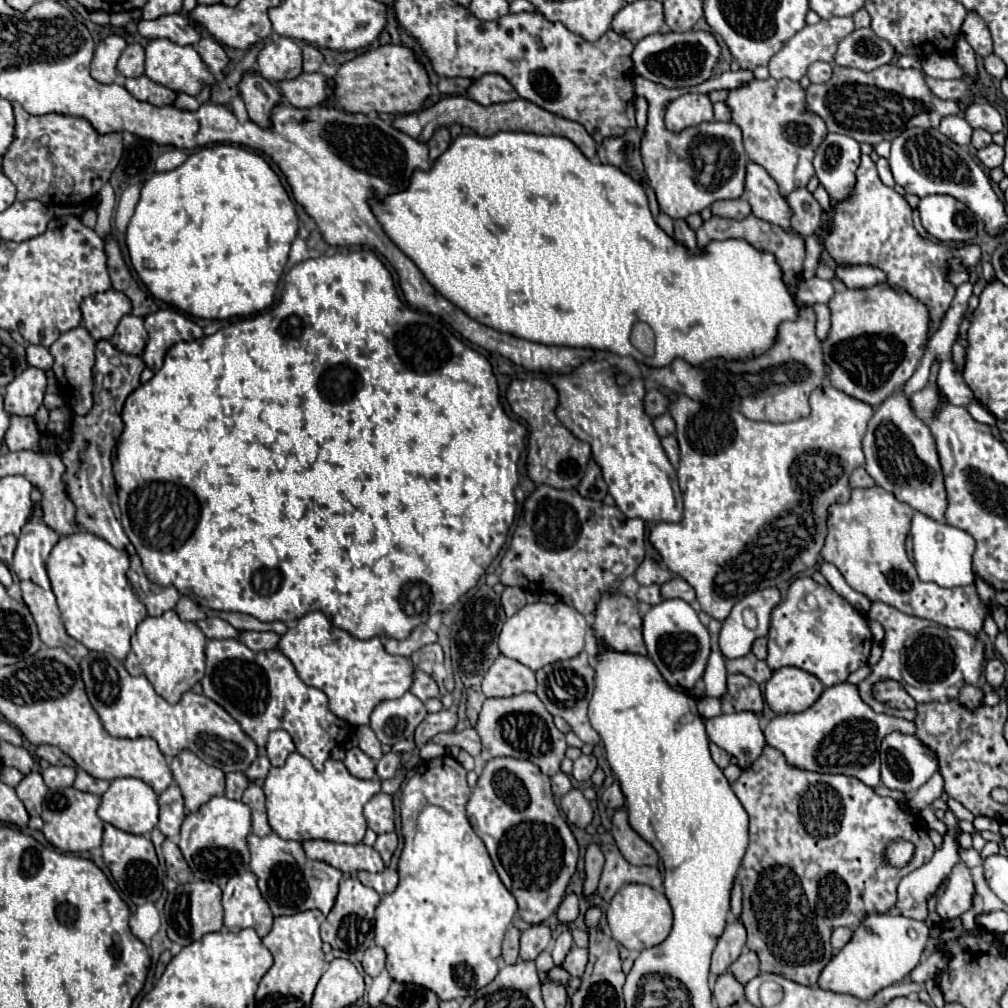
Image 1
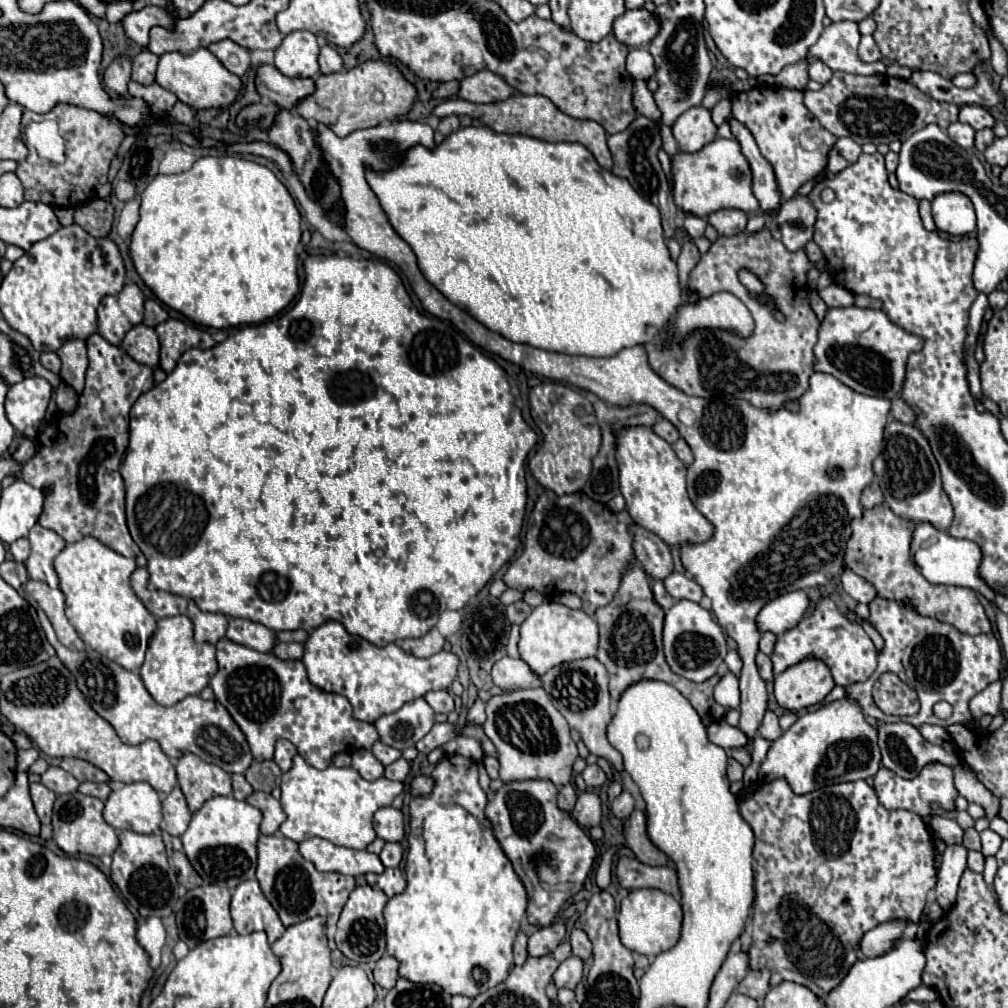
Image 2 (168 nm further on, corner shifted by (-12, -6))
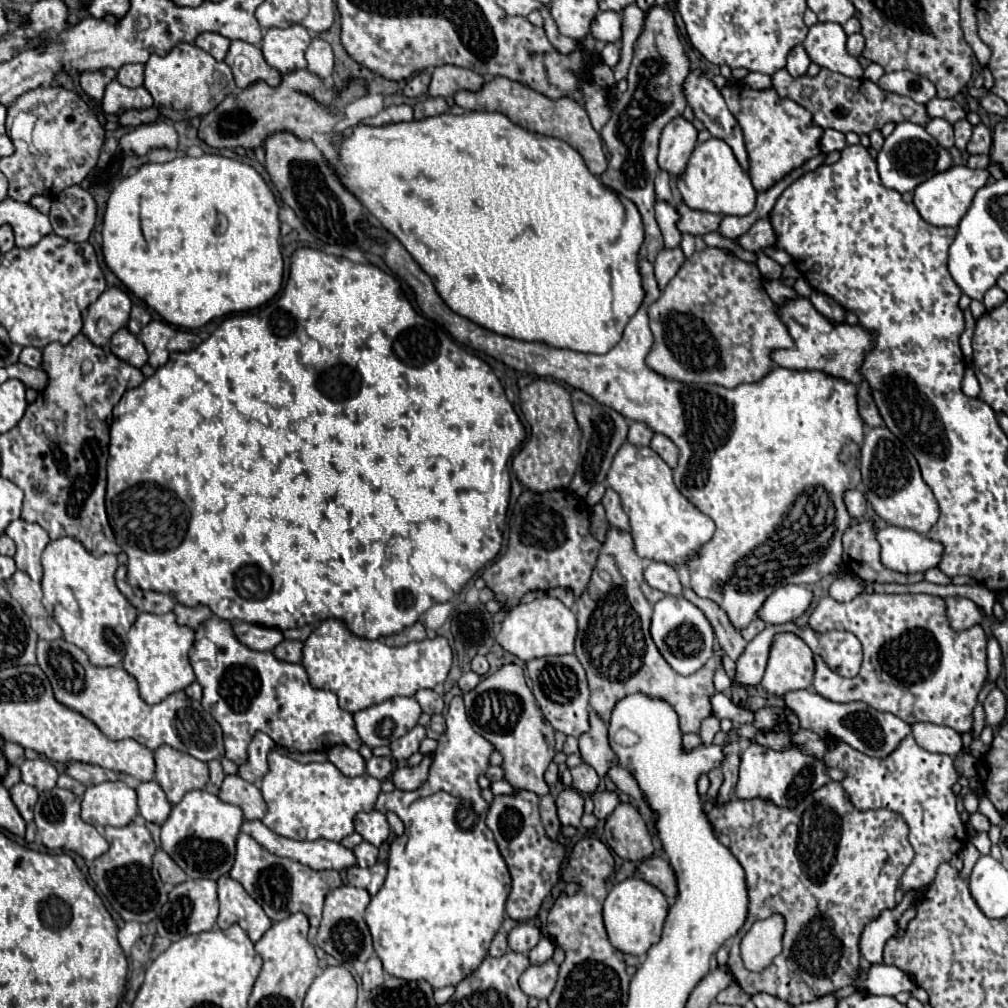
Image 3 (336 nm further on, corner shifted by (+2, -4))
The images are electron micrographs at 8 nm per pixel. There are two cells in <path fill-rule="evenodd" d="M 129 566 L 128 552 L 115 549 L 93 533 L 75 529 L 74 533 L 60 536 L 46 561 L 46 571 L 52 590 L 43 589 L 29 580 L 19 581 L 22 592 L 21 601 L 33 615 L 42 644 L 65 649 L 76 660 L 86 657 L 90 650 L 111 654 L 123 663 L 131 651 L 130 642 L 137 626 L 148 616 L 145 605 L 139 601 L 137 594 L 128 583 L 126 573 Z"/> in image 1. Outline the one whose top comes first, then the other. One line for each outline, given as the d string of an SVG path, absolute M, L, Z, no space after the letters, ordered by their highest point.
M78 529L69 535L60 536L46 561L47 575L67 633L87 650L111 654L122 663L131 651L130 642L137 626L148 616L145 605L139 601L137 594L128 583L126 573L129 566L128 552L115 549L101 537Z
M20 580L21 601L33 615L39 637L44 646L65 649L76 660L83 659L89 650L67 633L52 590L46 590L35 582Z

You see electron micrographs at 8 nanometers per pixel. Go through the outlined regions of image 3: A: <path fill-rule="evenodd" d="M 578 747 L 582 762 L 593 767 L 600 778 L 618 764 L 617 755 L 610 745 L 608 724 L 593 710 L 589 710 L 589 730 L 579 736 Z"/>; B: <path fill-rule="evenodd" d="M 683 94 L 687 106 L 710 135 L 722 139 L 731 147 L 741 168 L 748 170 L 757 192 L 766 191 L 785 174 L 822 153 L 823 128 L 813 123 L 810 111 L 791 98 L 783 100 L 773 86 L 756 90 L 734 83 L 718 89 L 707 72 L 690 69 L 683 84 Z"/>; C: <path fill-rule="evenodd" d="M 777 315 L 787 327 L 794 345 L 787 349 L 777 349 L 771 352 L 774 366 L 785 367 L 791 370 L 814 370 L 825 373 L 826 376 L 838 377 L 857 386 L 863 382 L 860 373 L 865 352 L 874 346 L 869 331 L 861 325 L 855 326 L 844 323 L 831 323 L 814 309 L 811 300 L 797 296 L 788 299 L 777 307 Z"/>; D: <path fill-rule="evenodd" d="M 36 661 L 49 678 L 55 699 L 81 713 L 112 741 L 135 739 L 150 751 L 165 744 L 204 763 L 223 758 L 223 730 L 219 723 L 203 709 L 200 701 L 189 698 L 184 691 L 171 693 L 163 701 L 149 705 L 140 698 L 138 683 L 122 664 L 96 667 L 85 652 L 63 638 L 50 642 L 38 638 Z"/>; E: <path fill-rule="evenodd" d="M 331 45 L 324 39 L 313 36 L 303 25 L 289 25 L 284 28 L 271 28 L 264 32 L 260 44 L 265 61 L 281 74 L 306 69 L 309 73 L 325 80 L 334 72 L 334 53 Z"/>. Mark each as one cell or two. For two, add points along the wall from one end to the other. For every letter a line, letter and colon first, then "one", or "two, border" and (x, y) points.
A: one
B: two, border (720, 89), (719, 91), (726, 107), (741, 129), (748, 160), (748, 170)
C: one
D: one
E: two, border (313, 36), (304, 53), (304, 59), (307, 64), (306, 68)

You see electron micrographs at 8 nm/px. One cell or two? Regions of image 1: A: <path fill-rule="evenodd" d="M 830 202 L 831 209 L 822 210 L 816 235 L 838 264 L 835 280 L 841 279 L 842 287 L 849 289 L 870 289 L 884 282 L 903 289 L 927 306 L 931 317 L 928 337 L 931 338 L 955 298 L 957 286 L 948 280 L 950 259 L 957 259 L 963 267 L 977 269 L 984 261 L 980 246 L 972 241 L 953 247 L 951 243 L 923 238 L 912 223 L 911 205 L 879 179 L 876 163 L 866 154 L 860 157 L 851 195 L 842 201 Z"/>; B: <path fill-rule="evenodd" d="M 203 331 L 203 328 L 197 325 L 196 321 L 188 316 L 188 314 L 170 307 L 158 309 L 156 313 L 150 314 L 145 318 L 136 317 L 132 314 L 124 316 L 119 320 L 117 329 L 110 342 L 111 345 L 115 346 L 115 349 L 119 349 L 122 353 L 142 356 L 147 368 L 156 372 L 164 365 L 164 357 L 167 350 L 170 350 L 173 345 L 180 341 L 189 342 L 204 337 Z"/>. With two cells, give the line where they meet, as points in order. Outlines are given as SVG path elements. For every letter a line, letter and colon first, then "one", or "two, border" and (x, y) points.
A: two, border (838, 265), (867, 264), (878, 268), (884, 274), (886, 281)
B: two, border (144, 318), (143, 324), (147, 331), (147, 339), (141, 353), (142, 355)

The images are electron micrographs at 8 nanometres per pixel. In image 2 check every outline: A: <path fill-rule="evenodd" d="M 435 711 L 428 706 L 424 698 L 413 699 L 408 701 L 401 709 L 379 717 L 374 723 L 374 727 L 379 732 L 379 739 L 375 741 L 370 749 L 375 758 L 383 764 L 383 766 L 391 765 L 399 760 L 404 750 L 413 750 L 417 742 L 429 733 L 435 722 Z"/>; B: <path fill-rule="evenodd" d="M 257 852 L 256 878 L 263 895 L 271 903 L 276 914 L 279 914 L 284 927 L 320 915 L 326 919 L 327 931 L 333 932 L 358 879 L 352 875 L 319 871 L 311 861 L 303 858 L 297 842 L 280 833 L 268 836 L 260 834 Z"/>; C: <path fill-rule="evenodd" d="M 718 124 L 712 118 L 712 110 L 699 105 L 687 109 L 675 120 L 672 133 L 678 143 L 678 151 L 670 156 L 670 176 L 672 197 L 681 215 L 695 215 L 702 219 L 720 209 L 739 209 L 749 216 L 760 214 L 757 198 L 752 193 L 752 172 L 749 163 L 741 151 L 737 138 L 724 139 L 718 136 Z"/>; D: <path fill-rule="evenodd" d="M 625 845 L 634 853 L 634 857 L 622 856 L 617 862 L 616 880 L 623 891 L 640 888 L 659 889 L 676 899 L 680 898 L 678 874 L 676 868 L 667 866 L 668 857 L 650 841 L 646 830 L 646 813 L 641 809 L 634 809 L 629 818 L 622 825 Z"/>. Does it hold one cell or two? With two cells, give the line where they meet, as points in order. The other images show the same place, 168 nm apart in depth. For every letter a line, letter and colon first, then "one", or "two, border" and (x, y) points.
A: two, border (379, 738), (390, 746), (401, 752)
B: one
C: two, border (717, 136), (694, 152), (678, 150)
D: two, border (634, 857), (641, 862), (653, 866), (666, 866)

